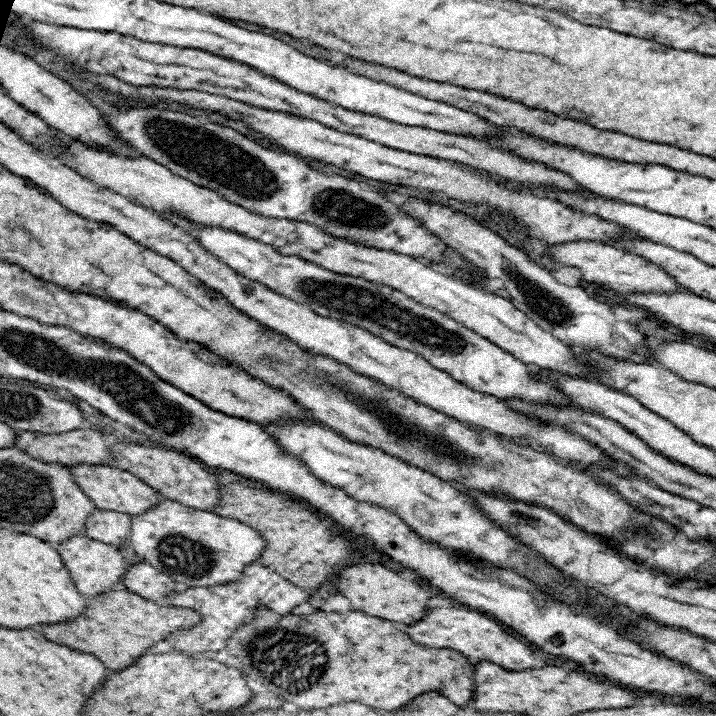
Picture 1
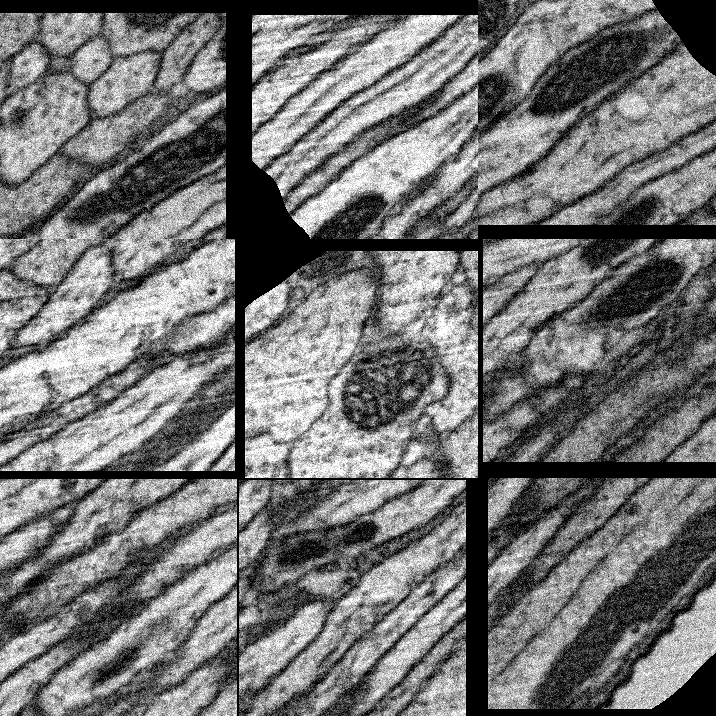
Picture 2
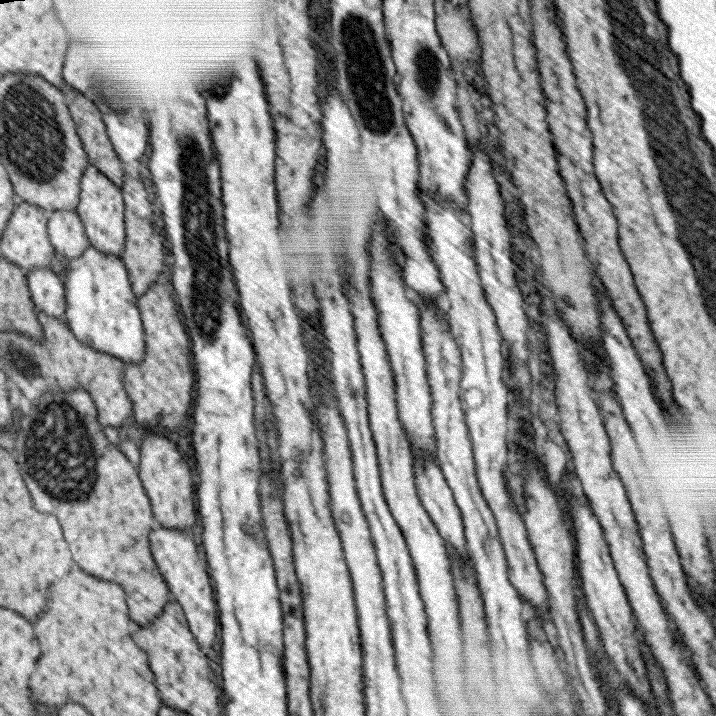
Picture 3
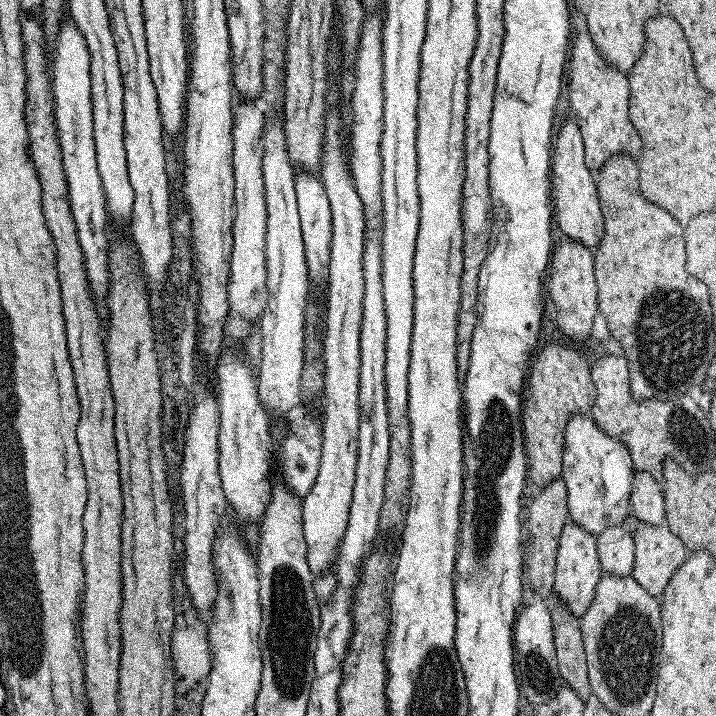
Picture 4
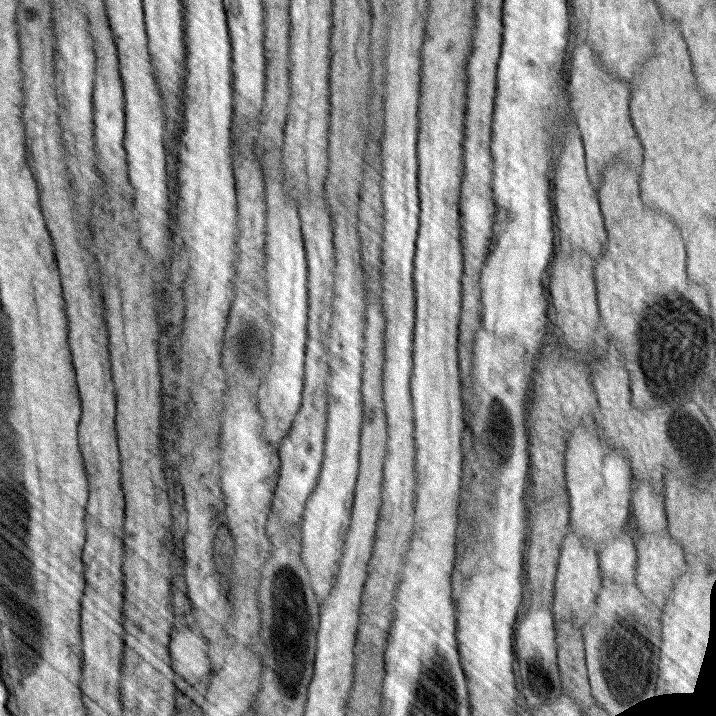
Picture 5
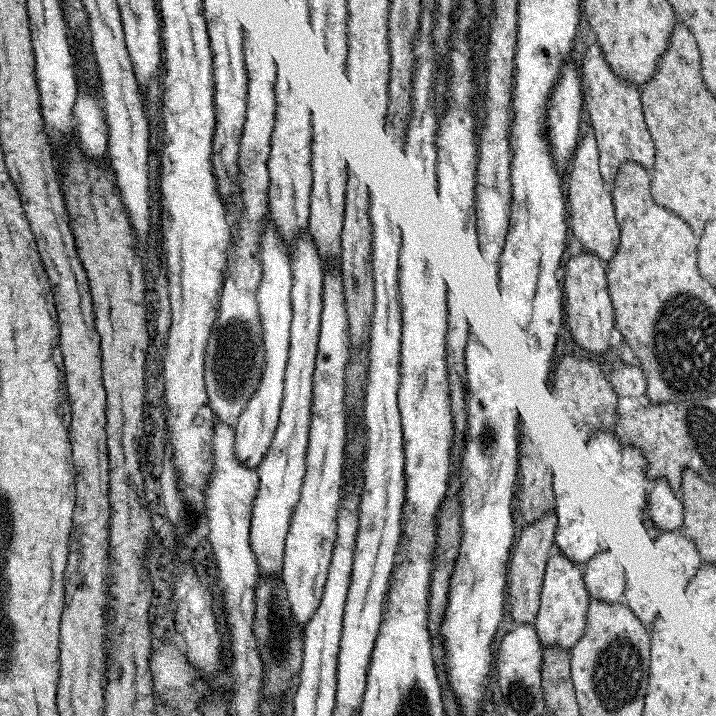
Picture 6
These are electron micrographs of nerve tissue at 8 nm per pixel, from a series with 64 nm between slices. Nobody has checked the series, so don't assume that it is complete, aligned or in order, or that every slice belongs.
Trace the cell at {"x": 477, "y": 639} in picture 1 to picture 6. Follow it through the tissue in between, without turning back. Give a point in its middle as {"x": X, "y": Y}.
{"x": 590, "y": 205}

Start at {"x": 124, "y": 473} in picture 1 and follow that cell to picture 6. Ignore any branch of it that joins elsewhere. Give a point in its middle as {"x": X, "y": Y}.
{"x": 561, "y": 623}

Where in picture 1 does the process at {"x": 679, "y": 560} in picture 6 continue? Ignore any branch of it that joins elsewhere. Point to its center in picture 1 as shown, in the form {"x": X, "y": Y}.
{"x": 95, "y": 566}

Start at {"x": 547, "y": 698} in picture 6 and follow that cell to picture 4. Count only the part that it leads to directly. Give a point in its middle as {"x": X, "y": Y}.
{"x": 570, "y": 655}

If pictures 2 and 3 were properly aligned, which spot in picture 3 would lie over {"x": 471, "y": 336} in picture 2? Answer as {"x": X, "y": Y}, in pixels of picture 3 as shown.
{"x": 55, "y": 361}

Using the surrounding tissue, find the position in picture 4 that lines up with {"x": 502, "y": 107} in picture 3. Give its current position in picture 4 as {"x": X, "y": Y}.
{"x": 163, "y": 571}

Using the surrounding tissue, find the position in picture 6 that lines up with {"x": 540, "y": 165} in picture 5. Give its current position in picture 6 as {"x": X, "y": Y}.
{"x": 554, "y": 155}

